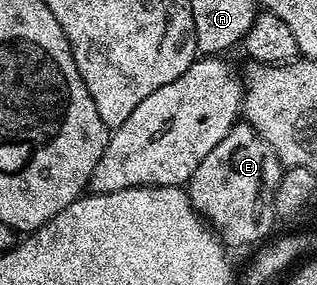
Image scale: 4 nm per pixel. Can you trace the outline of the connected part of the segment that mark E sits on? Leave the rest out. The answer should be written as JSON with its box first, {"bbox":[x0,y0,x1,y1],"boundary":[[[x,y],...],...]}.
{"bbox":[185,124,284,247],"boundary":[[[237,124],[197,164],[197,172],[193,172],[185,187],[187,198],[228,247],[259,244],[277,223],[275,193],[284,169],[273,148],[252,126]]]}

